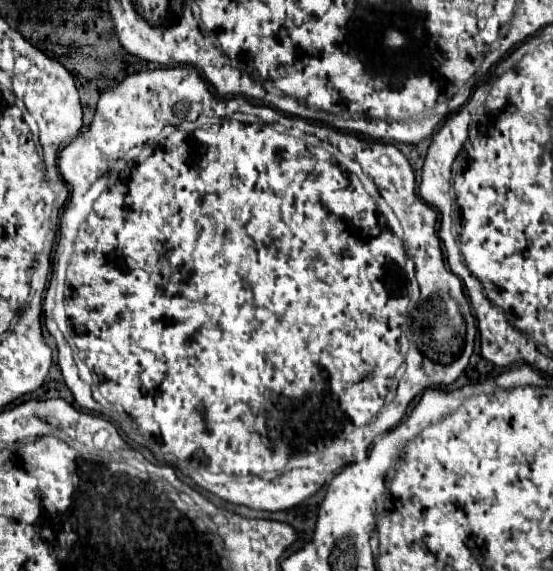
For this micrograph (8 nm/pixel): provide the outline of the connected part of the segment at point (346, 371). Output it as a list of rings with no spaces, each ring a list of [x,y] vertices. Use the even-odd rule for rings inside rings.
[[[186,65],[134,73],[116,89],[102,93],[94,121],[80,137],[72,139],[62,149],[58,167],[74,199],[70,197],[66,211],[61,216],[60,238],[53,259],[63,259],[65,255],[70,258],[66,269],[64,303],[74,333],[71,336],[67,323],[61,323],[60,331],[52,319],[54,285],[50,285],[46,291],[44,321],[58,345],[58,365],[64,381],[80,407],[112,419],[124,431],[133,431],[135,444],[150,449],[160,463],[171,464],[176,469],[180,467],[196,485],[222,497],[224,501],[262,511],[282,511],[300,505],[304,499],[316,495],[322,485],[344,465],[365,459],[374,437],[396,427],[418,393],[424,389],[442,389],[452,385],[468,367],[476,337],[476,323],[470,313],[470,303],[464,295],[462,281],[446,267],[440,239],[436,235],[436,211],[424,203],[424,199],[420,199],[408,159],[390,143],[358,138],[354,134],[304,119],[292,119],[270,107],[250,105],[242,97],[220,99],[208,91],[208,85],[198,71]],[[200,115],[218,117],[220,121],[214,125],[200,125],[194,131],[176,129],[166,137],[162,135],[164,125],[196,121]],[[106,171],[110,171],[108,187],[92,201],[92,197],[88,197],[92,191],[88,189],[96,179],[106,177]],[[406,307],[416,307],[412,331],[401,330],[411,329],[410,326],[402,326],[406,321]]]

